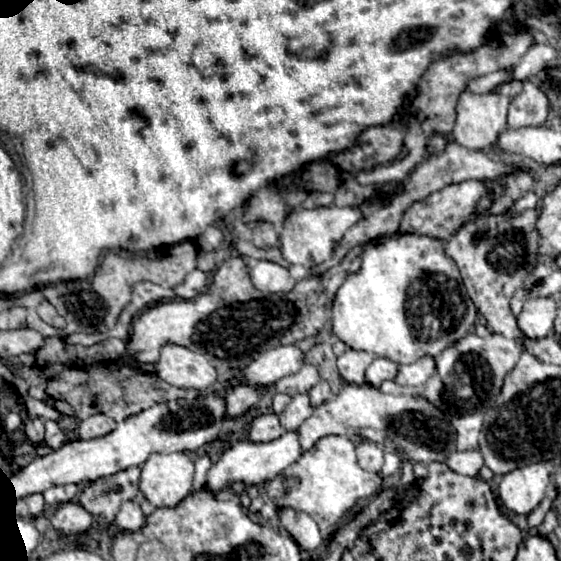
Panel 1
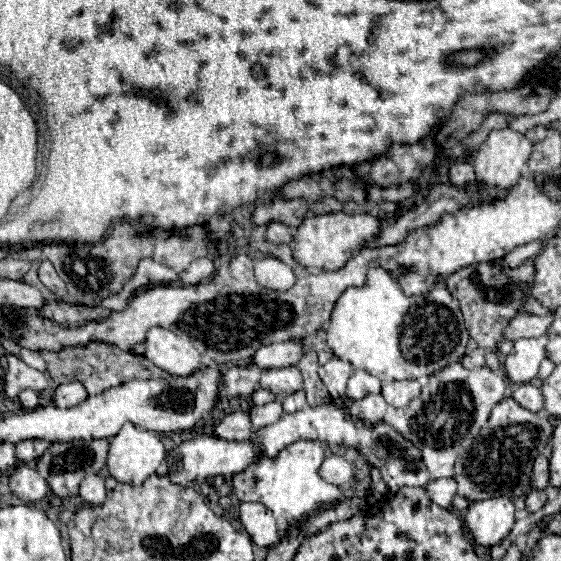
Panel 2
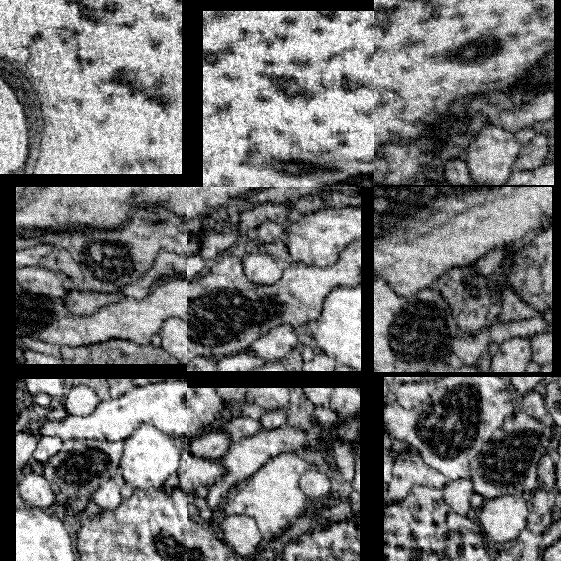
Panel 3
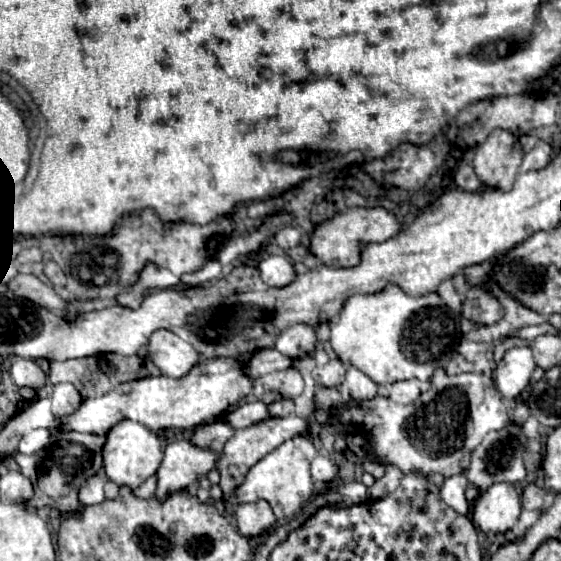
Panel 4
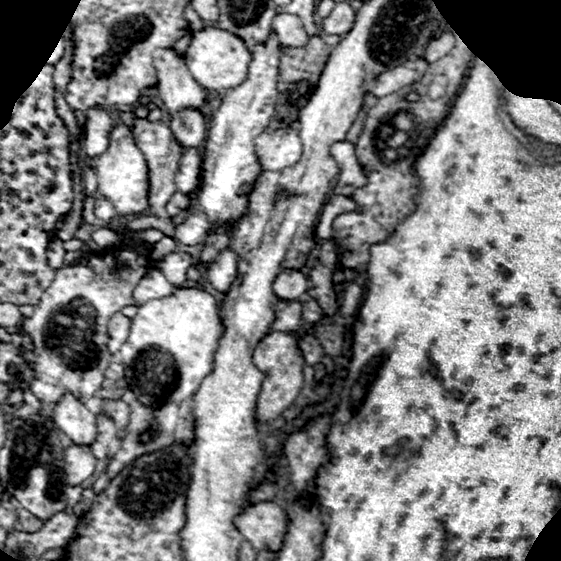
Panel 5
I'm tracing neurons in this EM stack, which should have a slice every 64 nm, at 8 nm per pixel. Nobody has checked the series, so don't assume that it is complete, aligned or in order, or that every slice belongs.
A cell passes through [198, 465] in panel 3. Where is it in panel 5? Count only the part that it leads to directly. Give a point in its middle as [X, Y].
[177, 91]

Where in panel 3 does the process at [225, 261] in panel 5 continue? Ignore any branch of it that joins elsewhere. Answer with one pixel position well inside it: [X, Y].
[273, 347]

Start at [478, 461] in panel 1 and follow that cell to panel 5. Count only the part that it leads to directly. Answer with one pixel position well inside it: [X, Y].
[8, 317]

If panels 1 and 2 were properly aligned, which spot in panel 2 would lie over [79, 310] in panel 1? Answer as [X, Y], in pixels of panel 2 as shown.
[77, 277]

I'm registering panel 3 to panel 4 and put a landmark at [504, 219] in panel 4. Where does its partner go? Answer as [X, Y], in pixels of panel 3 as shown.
[495, 216]

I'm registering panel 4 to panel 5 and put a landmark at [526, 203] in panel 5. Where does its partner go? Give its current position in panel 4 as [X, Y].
[83, 116]

